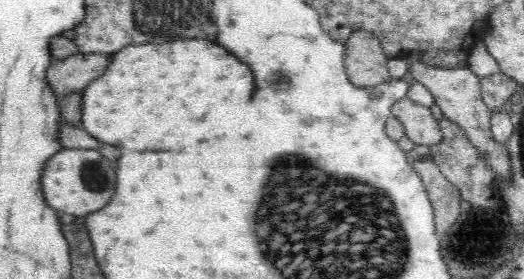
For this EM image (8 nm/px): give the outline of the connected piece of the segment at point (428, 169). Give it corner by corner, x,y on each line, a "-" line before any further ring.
425,157
412,163
414,171
421,177
429,200
434,208
435,231
448,231
460,217
462,198
457,187
448,181
437,163

